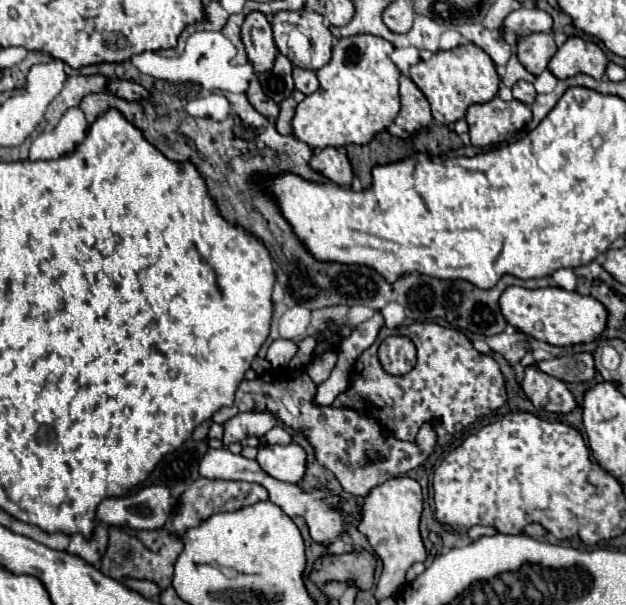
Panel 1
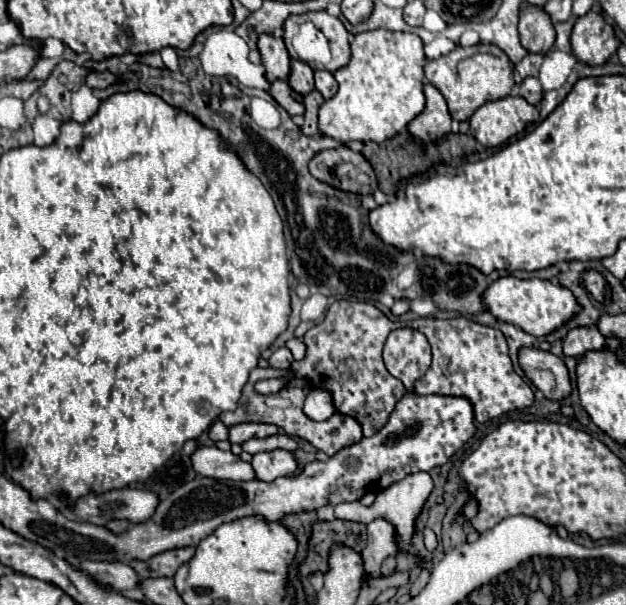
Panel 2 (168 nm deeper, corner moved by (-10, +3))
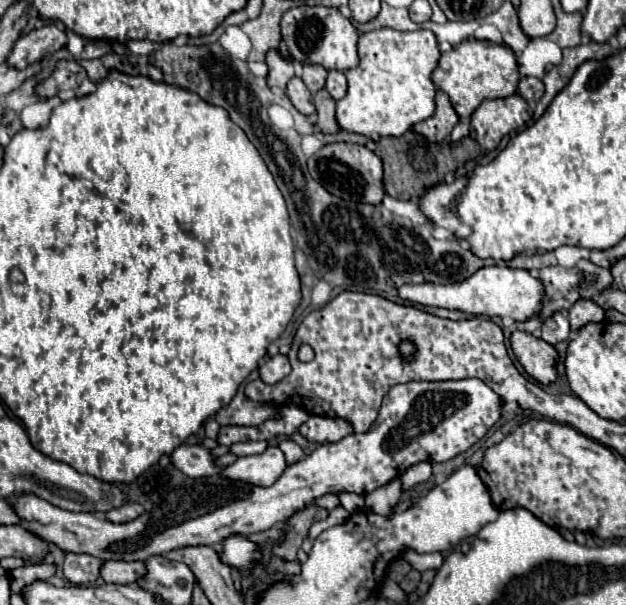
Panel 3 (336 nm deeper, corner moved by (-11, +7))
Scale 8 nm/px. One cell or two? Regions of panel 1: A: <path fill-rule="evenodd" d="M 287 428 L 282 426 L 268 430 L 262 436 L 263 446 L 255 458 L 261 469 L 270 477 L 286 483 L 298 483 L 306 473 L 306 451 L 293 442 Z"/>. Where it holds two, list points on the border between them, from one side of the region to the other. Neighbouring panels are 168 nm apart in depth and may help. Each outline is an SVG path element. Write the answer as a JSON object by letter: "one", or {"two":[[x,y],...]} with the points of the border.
{"A":{"two":[[291,443],[277,444],[264,445]]}}

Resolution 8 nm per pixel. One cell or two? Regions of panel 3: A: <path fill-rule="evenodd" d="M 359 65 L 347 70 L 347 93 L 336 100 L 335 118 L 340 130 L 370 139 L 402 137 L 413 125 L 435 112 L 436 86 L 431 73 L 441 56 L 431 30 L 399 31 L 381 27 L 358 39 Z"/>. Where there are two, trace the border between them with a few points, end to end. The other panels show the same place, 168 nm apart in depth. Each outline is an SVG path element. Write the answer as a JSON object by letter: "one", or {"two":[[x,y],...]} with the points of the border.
{"A":"one"}

